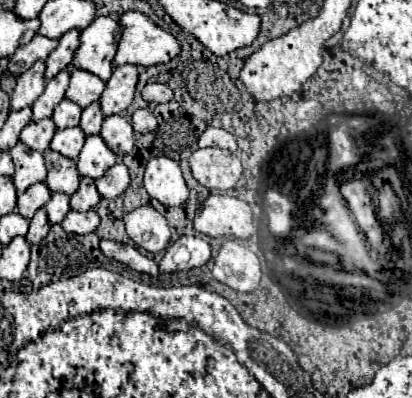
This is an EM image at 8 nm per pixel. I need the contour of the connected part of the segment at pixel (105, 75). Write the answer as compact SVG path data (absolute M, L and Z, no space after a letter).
M96 18L88 28L84 28L84 32L80 32L80 46L68 68L82 68L108 82L112 76L112 58L116 54L120 34L120 24L114 18Z

